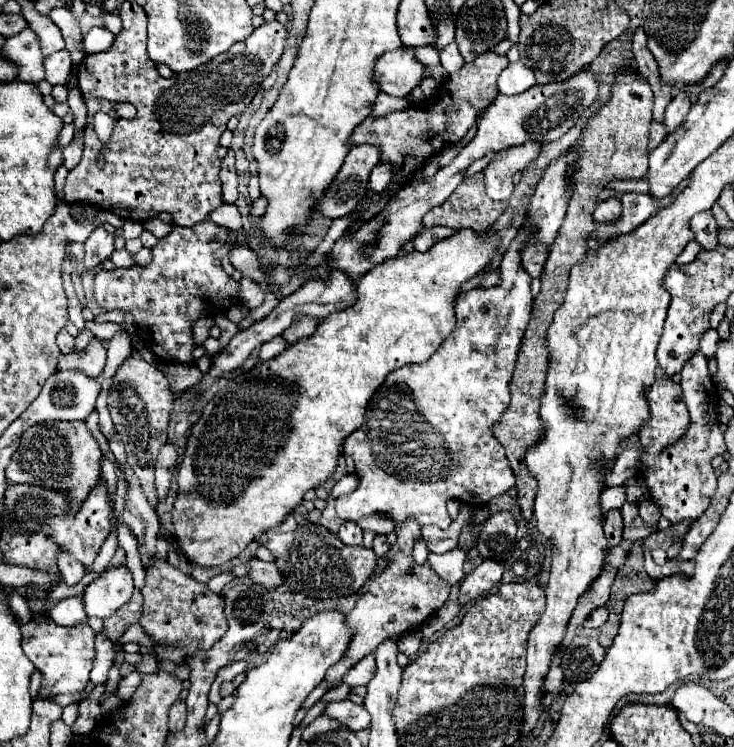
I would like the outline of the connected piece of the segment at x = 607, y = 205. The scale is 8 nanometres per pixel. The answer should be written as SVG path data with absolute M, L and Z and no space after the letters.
M608 199L608 201L600 201L596 211L594 211L594 221L596 223L612 223L616 219L620 219L622 215L622 203L618 199Z

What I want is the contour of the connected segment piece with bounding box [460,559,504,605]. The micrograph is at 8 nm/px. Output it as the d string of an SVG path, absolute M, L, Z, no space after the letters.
M486 559L470 575L466 575L462 579L462 585L460 585L460 603L466 605L468 601L472 601L476 597L486 595L492 587L496 587L500 583L502 573L504 573L504 567L500 563Z

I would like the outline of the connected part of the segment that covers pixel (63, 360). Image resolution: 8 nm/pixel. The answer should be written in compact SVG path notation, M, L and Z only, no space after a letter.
M90 339L88 347L82 353L68 353L60 355L58 369L80 369L90 377L98 377L106 363L106 347L102 339Z

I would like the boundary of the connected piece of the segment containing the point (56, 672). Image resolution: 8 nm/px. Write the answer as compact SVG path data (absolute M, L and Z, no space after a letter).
M34 615L30 623L20 627L22 649L34 663L36 671L42 673L40 699L50 699L60 693L84 691L90 681L90 669L94 661L94 631L86 621L72 627L62 627L48 619L48 615Z

